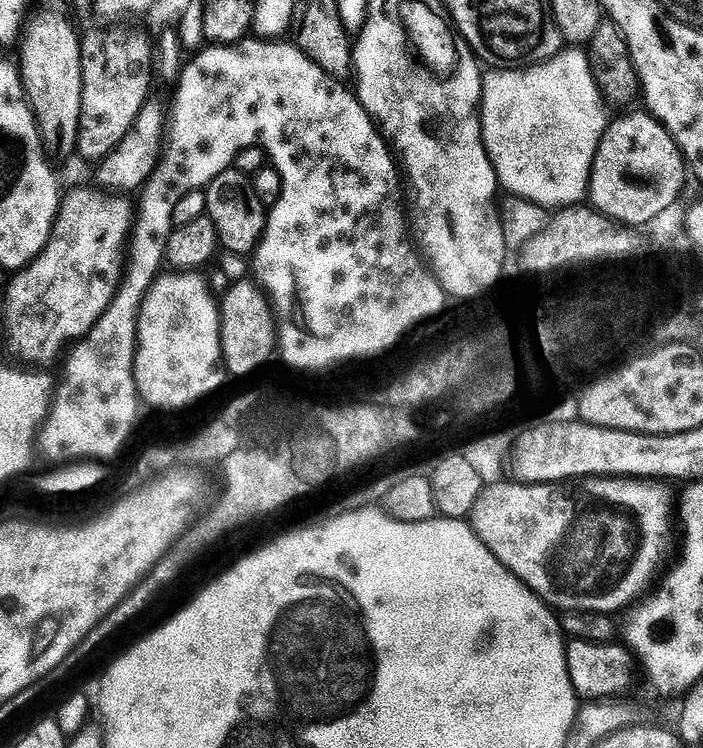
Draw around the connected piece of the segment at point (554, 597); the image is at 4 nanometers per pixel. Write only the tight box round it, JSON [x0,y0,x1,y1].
[471,476,672,614]

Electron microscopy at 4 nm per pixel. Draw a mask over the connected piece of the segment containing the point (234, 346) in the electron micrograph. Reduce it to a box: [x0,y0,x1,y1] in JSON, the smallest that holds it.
[219,279,278,376]

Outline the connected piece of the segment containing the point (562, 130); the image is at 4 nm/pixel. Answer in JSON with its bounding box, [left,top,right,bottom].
[481,50,610,208]

